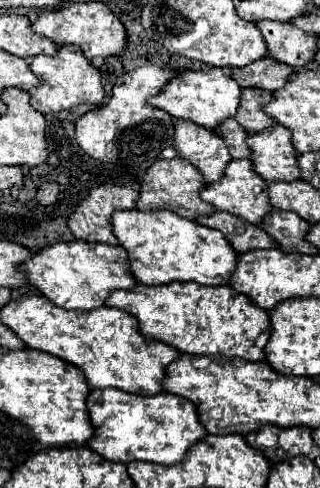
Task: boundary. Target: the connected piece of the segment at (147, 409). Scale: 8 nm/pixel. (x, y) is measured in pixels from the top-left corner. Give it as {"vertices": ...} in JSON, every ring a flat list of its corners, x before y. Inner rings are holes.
{"vertices":[[92,390,88,396,88,412,96,428,96,436,88,446,112,462,128,464,144,460,174,466,184,460,196,442,208,436,196,406,188,398,176,394,162,392,156,396,140,396,124,394,124,390]]}

